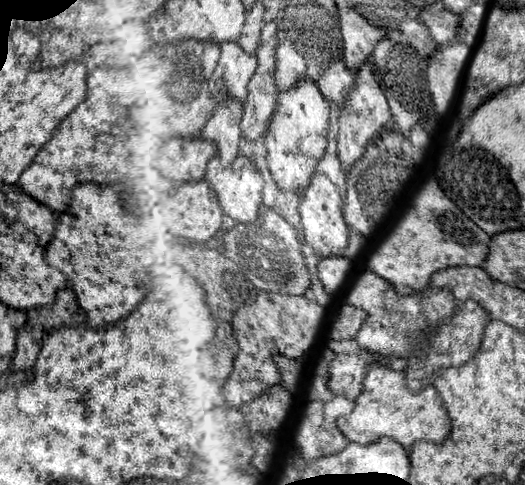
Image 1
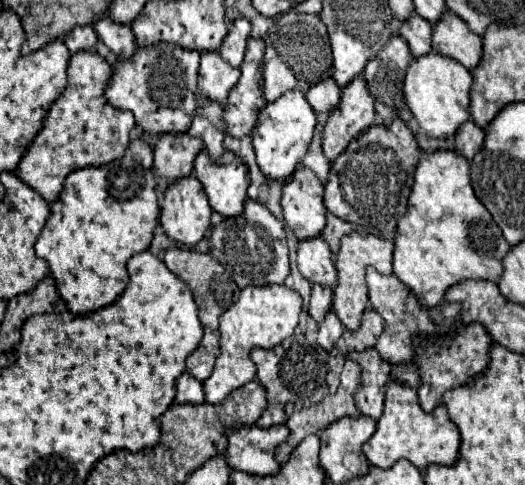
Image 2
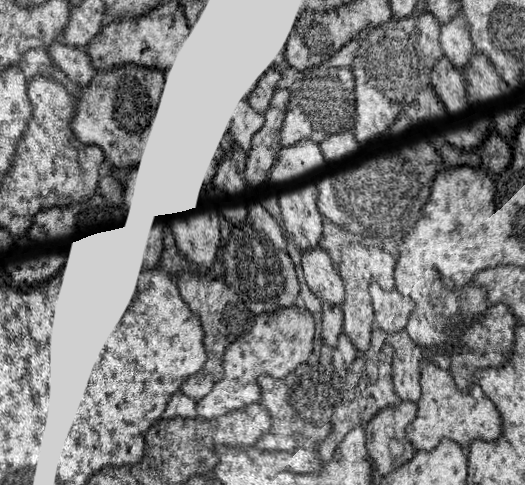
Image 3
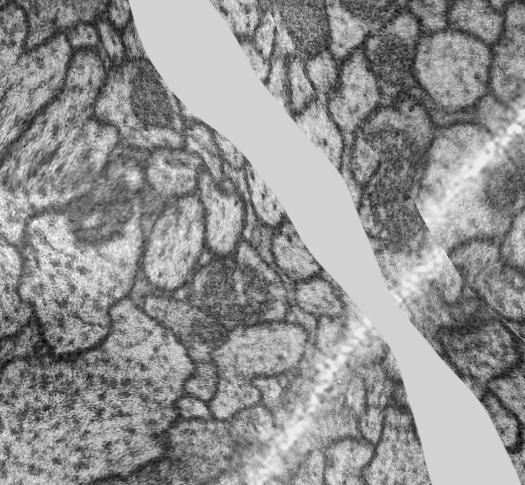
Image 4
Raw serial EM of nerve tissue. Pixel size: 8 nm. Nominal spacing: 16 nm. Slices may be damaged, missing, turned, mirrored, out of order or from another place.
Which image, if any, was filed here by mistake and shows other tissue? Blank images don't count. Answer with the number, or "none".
none

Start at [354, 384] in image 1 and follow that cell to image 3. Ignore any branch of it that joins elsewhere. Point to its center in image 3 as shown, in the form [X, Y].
[407, 357]

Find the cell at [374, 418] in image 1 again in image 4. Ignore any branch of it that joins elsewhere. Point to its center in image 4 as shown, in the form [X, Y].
[400, 460]

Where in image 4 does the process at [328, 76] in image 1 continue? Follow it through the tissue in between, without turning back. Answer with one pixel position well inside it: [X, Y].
[323, 72]

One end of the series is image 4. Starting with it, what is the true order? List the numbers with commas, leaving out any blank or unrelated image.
4, 2, 3, 1

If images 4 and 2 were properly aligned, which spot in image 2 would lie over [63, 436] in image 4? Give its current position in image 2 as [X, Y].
[91, 397]

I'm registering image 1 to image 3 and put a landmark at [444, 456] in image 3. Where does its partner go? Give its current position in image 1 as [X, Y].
[383, 452]

